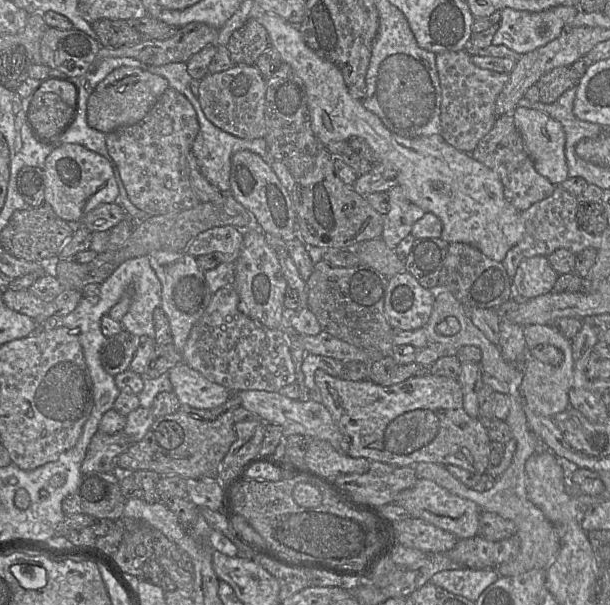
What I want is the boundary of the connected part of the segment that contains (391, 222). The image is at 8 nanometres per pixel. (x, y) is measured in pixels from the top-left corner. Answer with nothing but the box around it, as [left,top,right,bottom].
[381,184,426,250]

